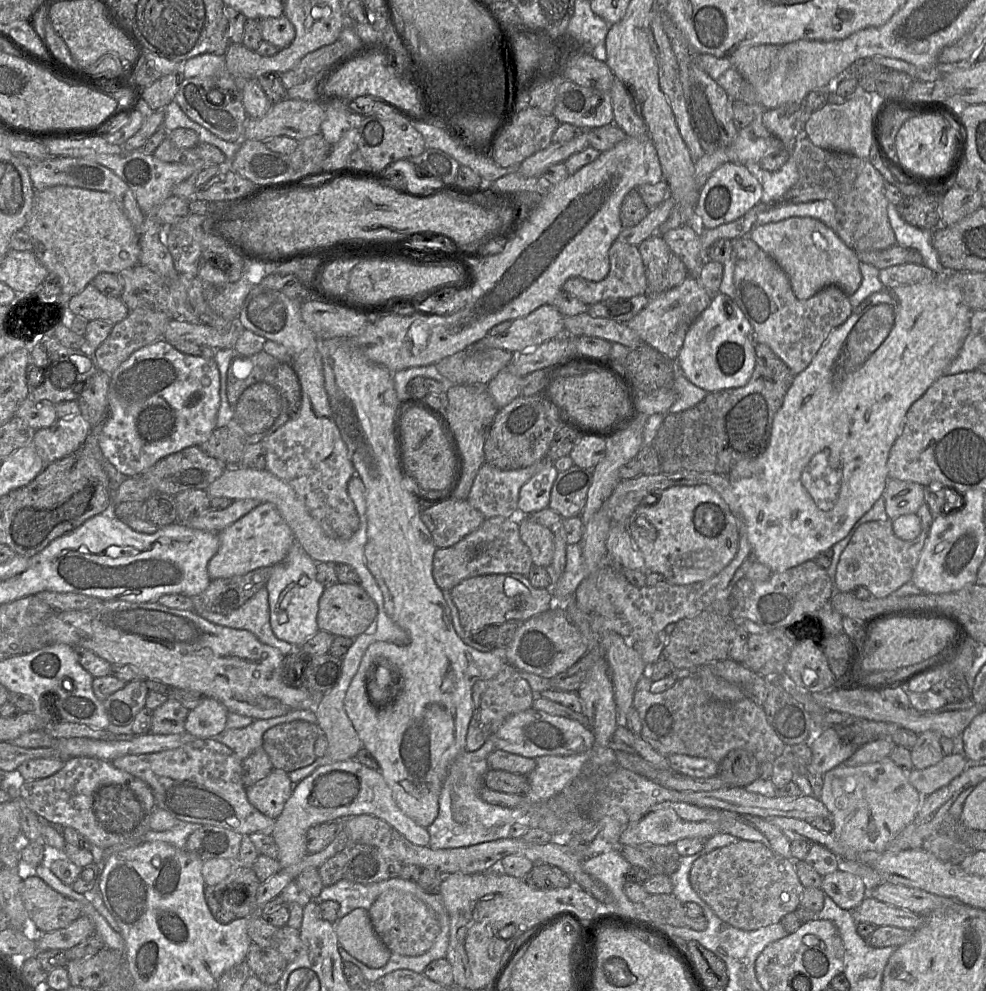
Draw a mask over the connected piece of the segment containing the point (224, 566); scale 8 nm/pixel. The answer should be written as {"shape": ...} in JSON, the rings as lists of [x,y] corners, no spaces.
{"shape":[[[263,502],[218,533],[219,548],[209,560],[211,580],[247,574],[255,569],[274,566],[285,559],[296,544],[294,534],[275,504]]]}

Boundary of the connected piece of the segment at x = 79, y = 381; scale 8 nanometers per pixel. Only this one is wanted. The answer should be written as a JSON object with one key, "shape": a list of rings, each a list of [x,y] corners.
{"shape":[[[59,317],[54,322],[47,323],[46,333],[30,349],[30,363],[44,369],[43,382],[31,389],[30,397],[38,401],[49,401],[58,404],[63,401],[77,401],[86,381],[99,371],[94,354],[86,354],[79,349],[63,346],[53,335],[53,326],[59,323]]]}

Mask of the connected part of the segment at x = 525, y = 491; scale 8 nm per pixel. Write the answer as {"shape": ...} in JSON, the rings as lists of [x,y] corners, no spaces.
{"shape":[[[553,463],[524,483],[519,490],[518,510],[520,515],[531,514],[548,507],[552,485],[558,471]]]}

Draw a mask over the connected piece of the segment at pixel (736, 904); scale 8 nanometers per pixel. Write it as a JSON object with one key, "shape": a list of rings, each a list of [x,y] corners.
{"shape":[[[747,840],[699,857],[692,864],[689,879],[694,891],[721,920],[742,930],[780,923],[784,915],[800,905],[804,890],[792,859],[779,856],[761,842]]]}

